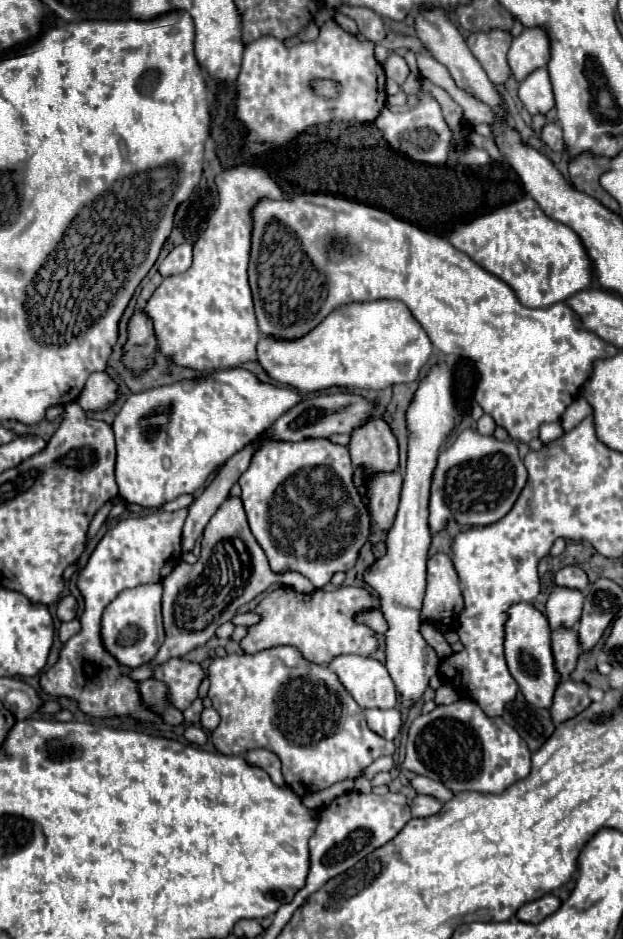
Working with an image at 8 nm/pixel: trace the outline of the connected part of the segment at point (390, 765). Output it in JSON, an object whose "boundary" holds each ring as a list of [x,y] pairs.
{"boundary":[[[381,757],[381,759],[377,759],[377,761],[367,769],[365,777],[367,777],[367,779],[371,779],[375,773],[379,773],[379,771],[391,771],[394,767],[395,762],[391,757]]]}

